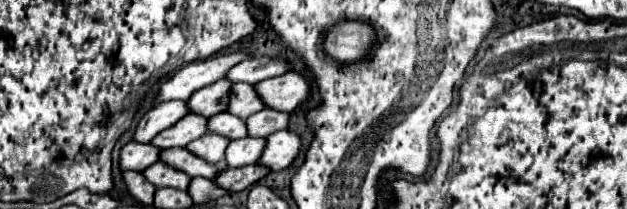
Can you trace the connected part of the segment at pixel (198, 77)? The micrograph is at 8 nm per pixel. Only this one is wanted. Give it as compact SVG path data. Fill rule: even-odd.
M226 54L218 58L210 58L206 62L186 64L176 74L172 74L168 80L160 84L160 90L156 94L156 104L168 102L168 100L184 100L190 98L192 92L196 92L200 86L208 86L220 78L238 62L242 62L244 54Z

